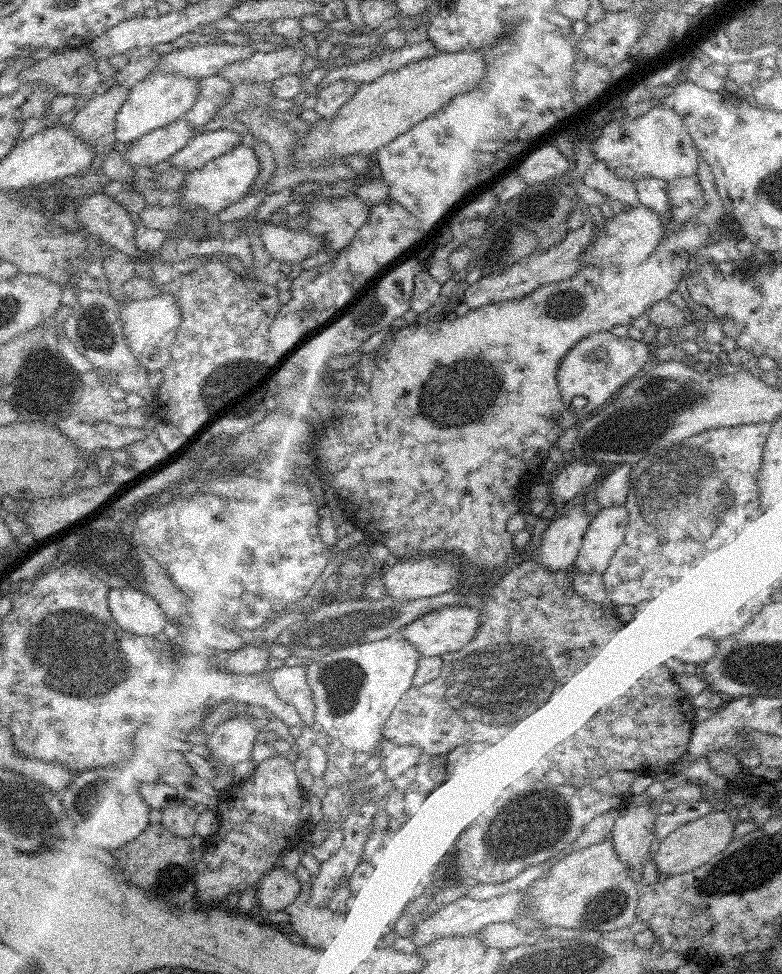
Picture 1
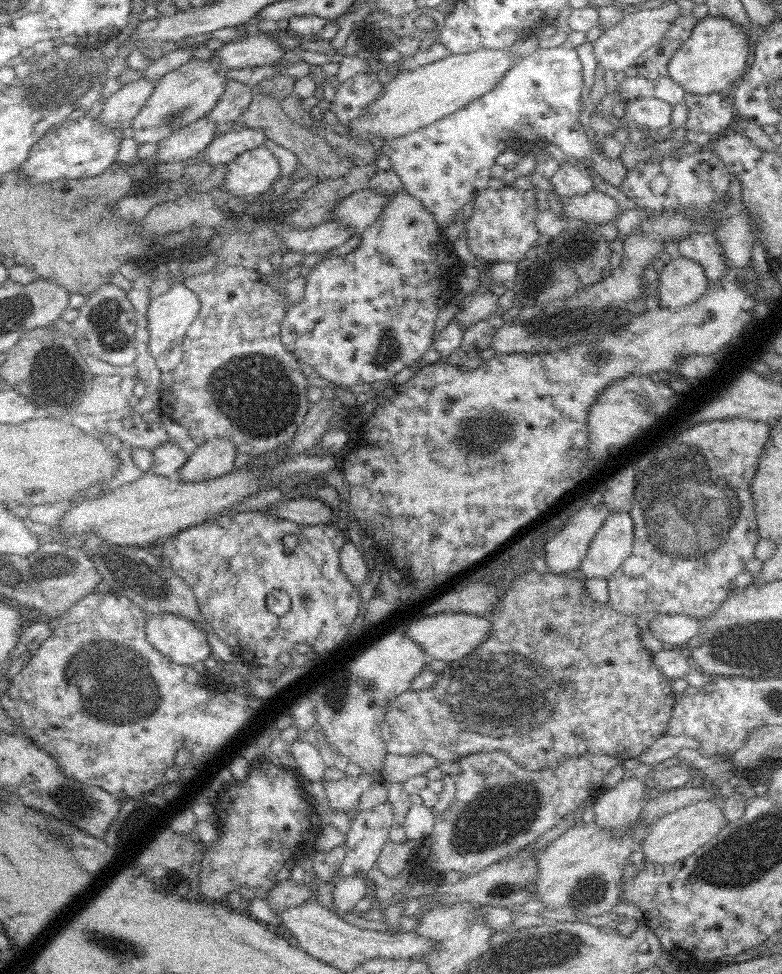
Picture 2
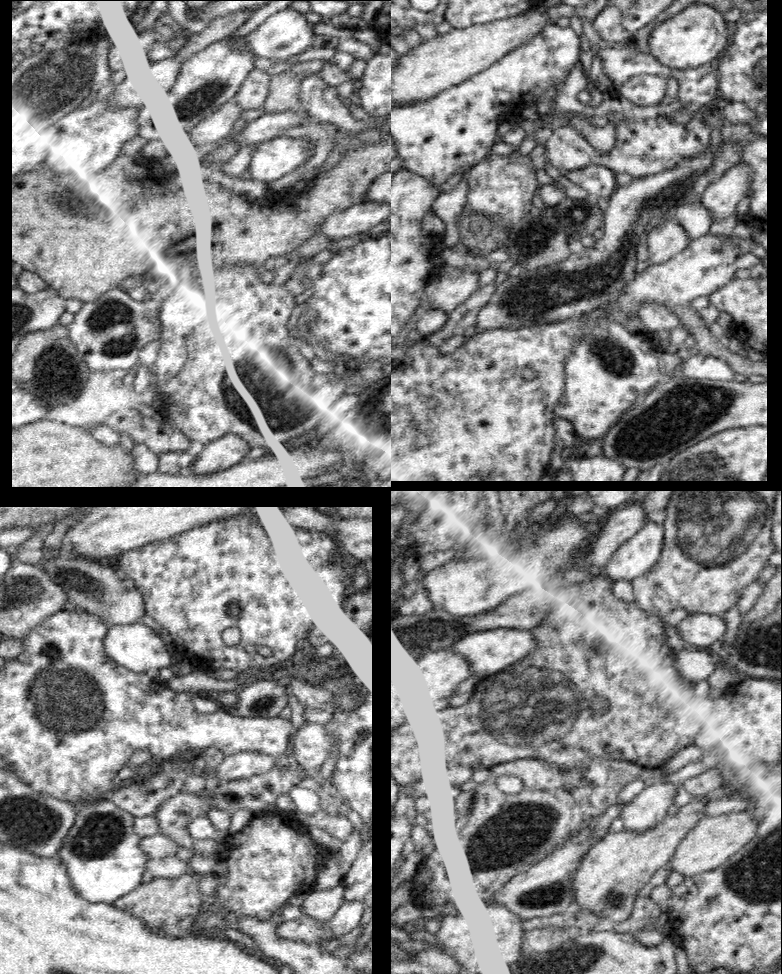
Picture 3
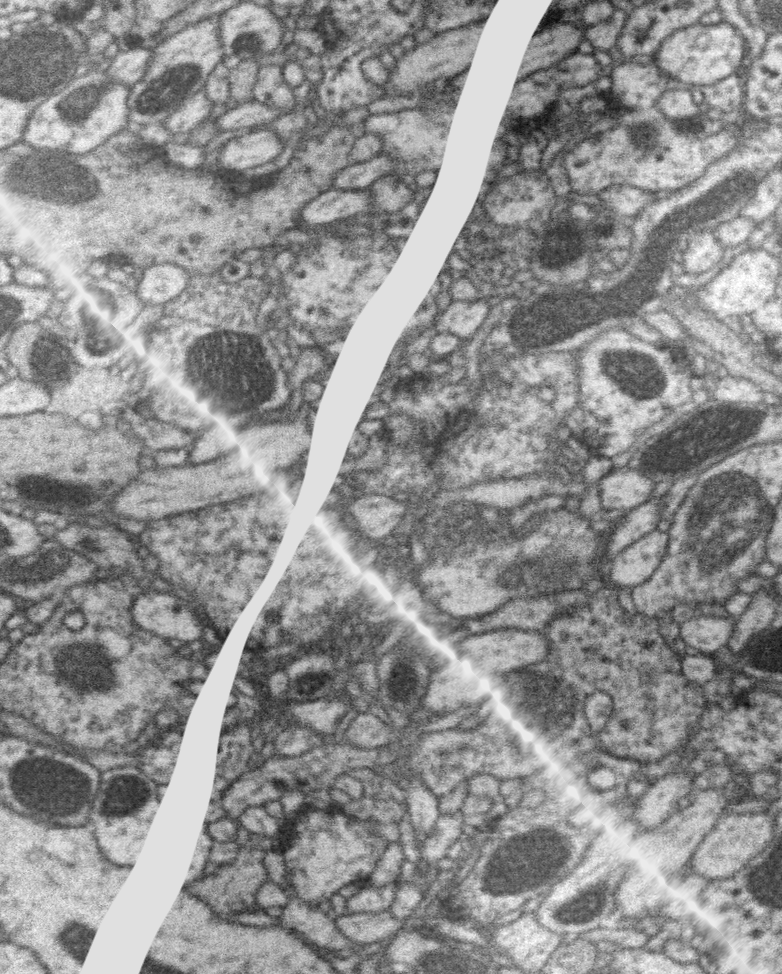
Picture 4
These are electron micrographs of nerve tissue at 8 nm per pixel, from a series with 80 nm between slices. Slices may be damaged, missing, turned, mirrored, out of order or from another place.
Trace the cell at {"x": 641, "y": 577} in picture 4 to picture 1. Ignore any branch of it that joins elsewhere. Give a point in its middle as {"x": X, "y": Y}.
{"x": 606, "y": 534}

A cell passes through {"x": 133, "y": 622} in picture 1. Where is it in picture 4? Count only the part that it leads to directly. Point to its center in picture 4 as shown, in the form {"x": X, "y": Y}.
{"x": 161, "y": 614}

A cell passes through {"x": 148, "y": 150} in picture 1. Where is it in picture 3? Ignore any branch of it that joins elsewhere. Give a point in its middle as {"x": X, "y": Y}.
{"x": 220, "y": 125}

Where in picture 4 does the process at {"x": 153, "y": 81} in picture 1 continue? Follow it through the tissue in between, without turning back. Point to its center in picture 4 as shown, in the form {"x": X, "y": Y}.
{"x": 178, "y": 67}

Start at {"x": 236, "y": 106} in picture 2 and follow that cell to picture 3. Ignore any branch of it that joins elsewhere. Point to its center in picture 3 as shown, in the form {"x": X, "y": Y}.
{"x": 253, "y": 94}

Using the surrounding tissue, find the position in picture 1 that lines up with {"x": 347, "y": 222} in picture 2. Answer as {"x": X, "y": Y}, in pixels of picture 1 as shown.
{"x": 340, "y": 227}

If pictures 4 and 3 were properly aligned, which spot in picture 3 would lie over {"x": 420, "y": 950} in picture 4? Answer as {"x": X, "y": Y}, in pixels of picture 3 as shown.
{"x": 367, "y": 956}

